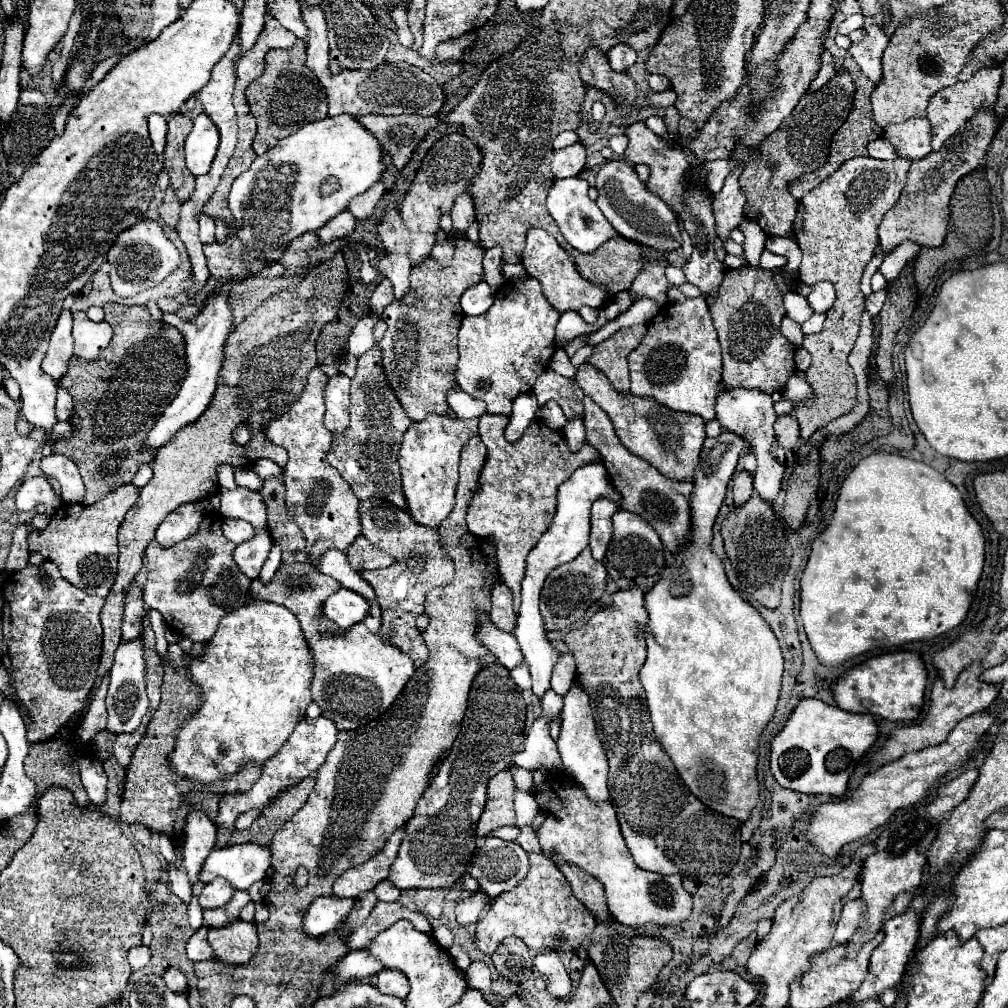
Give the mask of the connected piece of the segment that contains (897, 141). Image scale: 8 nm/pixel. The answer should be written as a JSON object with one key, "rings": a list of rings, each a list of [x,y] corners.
{"rings":[[[912,118],[900,124],[890,124],[888,128],[884,128],[884,136],[900,156],[906,156],[910,160],[920,160],[932,152],[932,132],[928,118]]]}

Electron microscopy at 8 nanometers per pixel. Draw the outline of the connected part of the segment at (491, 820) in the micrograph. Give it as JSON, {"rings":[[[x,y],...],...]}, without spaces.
{"rings":[[[510,770],[498,772],[488,782],[488,800],[478,820],[476,836],[484,838],[490,830],[500,826],[514,826],[514,778]]]}

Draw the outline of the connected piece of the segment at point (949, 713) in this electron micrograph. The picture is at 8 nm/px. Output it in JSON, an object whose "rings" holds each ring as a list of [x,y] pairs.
{"rings":[[[970,664],[954,682],[952,688],[946,688],[942,684],[942,680],[938,678],[932,686],[932,692],[930,692],[930,706],[928,706],[928,714],[926,718],[920,722],[920,724],[912,724],[912,726],[902,726],[902,728],[894,728],[886,740],[886,744],[872,756],[870,760],[870,766],[876,768],[876,766],[882,766],[882,764],[888,764],[892,760],[898,760],[902,758],[904,754],[908,752],[918,752],[922,748],[928,748],[928,746],[936,746],[936,744],[942,744],[948,736],[948,732],[964,718],[976,714],[976,712],[982,712],[986,710],[998,696],[998,686],[996,684],[984,684],[980,682],[980,674],[982,674],[982,664]]]}

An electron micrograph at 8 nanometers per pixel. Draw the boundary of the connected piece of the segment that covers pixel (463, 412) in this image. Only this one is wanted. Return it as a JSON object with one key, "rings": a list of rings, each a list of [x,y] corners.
{"rings":[[[452,388],[452,390],[448,392],[446,400],[448,400],[450,410],[452,410],[458,418],[462,418],[462,420],[480,418],[480,416],[486,412],[482,400],[476,400],[476,398],[472,398],[472,396],[468,396],[468,394],[462,392],[460,388]]]}

